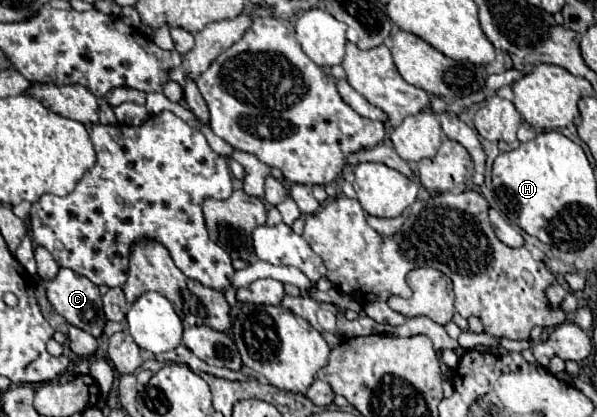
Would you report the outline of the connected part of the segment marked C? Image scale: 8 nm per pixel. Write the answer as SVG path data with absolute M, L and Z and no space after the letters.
M60 268L58 276L54 280L42 280L42 278L36 278L36 280L38 280L38 284L42 284L46 288L46 296L48 296L48 302L52 304L52 308L60 316L64 316L70 324L90 332L94 338L98 338L104 332L106 318L102 312L102 296L98 292L98 286L92 284L86 276L80 276L80 274L72 272L70 268Z

